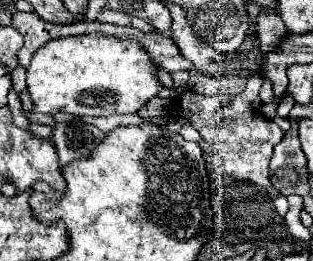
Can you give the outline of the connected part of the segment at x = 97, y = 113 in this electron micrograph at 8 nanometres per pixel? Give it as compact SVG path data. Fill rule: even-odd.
M88 33L88 35L76 35L76 37L60 37L54 41L48 41L44 47L40 47L26 73L26 83L30 97L34 101L34 113L56 113L64 111L78 117L106 117L114 113L122 115L136 115L138 109L146 107L152 97L156 97L162 91L162 83L158 79L158 65L150 59L148 51L136 41L136 39L120 39L112 35L100 35L100 33Z

